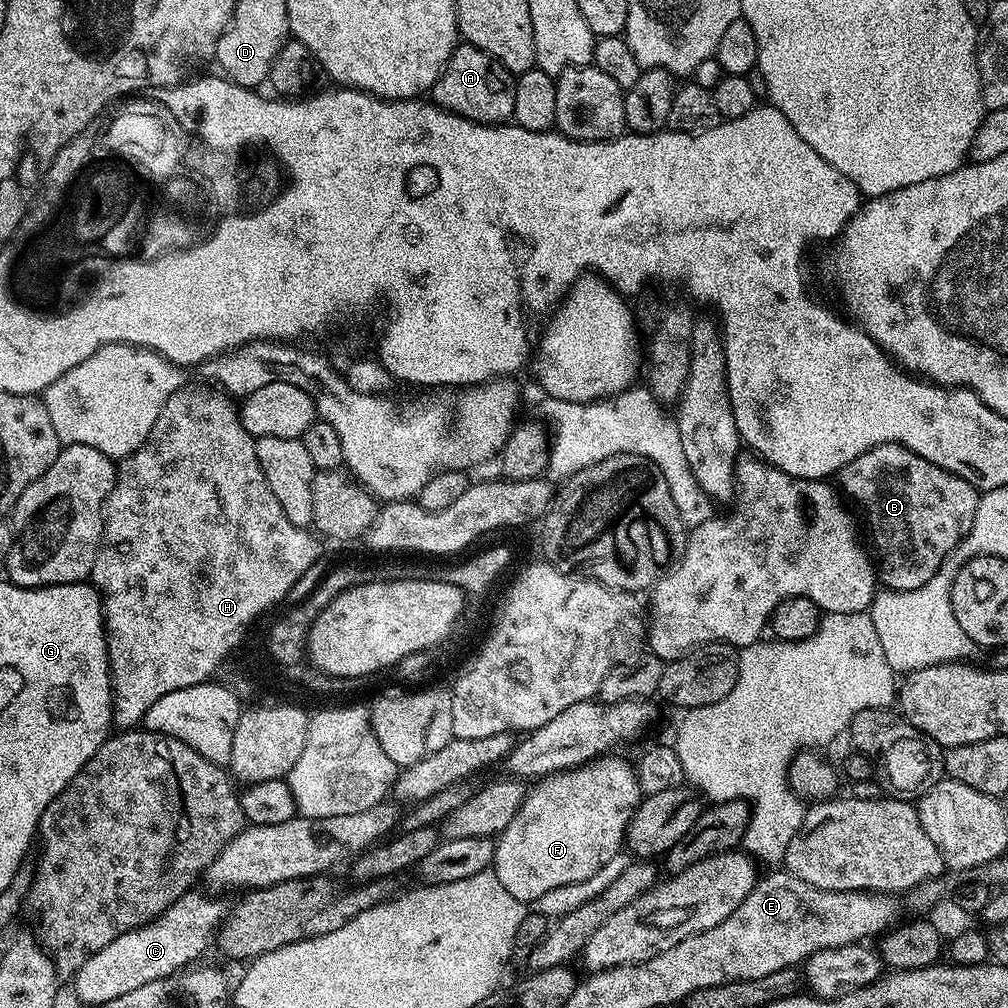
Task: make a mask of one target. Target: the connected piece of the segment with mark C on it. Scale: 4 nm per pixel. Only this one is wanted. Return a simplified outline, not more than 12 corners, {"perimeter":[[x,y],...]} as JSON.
{"perimeter":[[189,890],[70,980],[103,1006],[199,961],[226,908]]}

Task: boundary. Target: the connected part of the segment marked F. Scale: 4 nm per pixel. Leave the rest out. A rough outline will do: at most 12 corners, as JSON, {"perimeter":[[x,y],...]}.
{"perimeter":[[596,758],[527,789],[492,868],[533,902],[625,847],[636,769]]}

